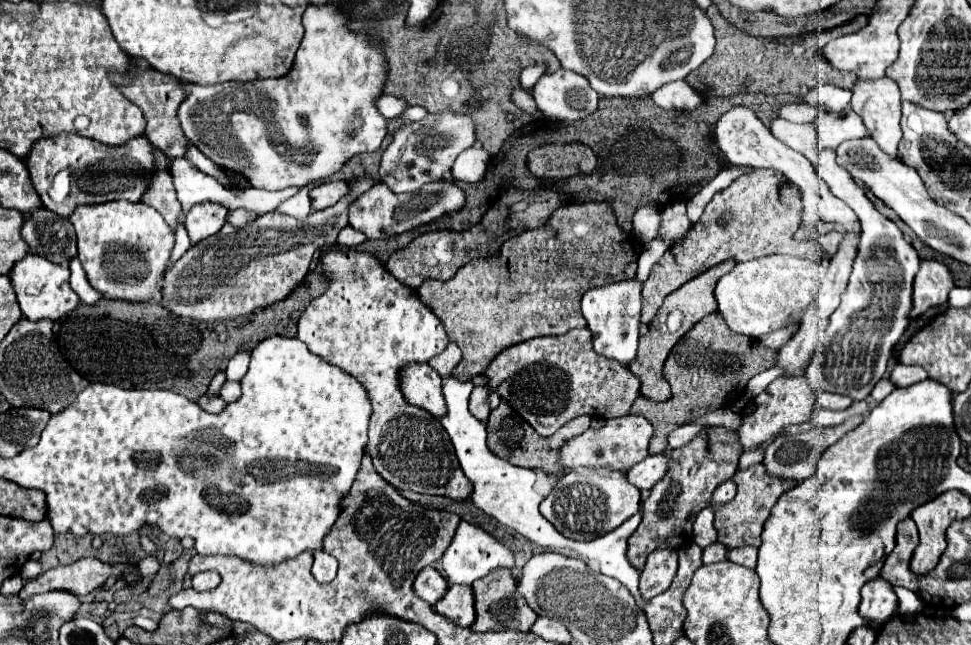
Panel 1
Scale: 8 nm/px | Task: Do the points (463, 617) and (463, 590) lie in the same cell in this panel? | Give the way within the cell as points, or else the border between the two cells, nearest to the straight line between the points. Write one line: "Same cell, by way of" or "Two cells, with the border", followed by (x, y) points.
Same cell, by way of (464, 604)

